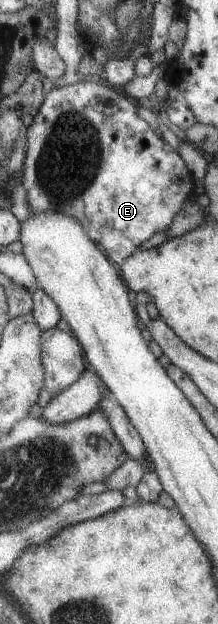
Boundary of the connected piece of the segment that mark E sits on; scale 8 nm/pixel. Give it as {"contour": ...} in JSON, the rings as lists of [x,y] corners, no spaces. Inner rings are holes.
{"contour":[[[94,78],[77,81],[75,84],[59,88],[53,87],[53,90],[47,93],[33,124],[29,127],[29,150],[26,154],[21,176],[21,181],[25,184],[24,188],[27,192],[27,206],[29,206],[30,213],[62,212],[77,217],[77,220],[85,225],[90,238],[99,243],[108,253],[108,257],[119,265],[122,265],[132,254],[135,254],[140,244],[147,242],[153,234],[164,230],[168,231],[172,227],[177,214],[181,212],[185,201],[189,197],[195,196],[196,179],[184,157],[179,152],[175,152],[173,146],[168,144],[156,130],[153,130],[149,122],[146,122],[137,114],[137,107],[137,102],[125,96],[122,91],[105,81],[101,82]]]}

